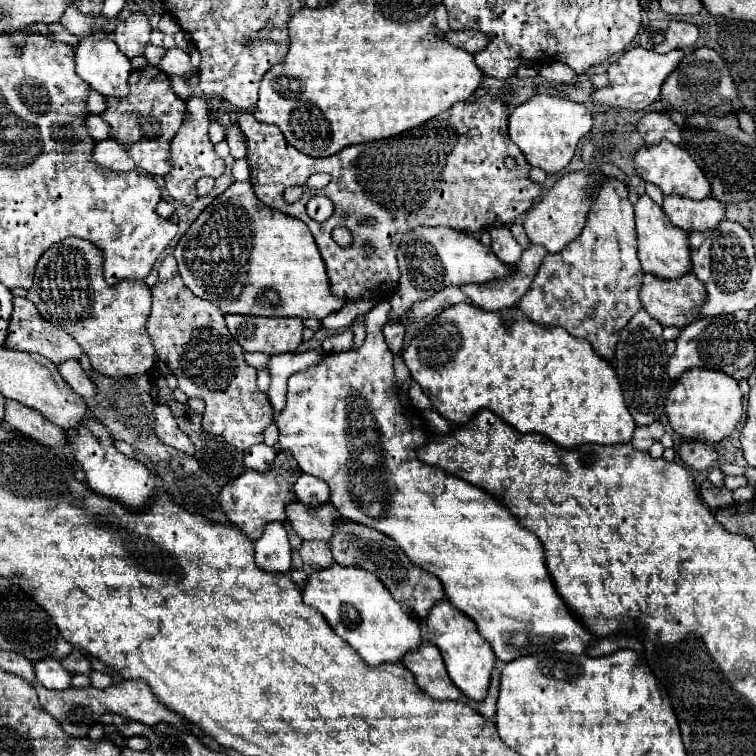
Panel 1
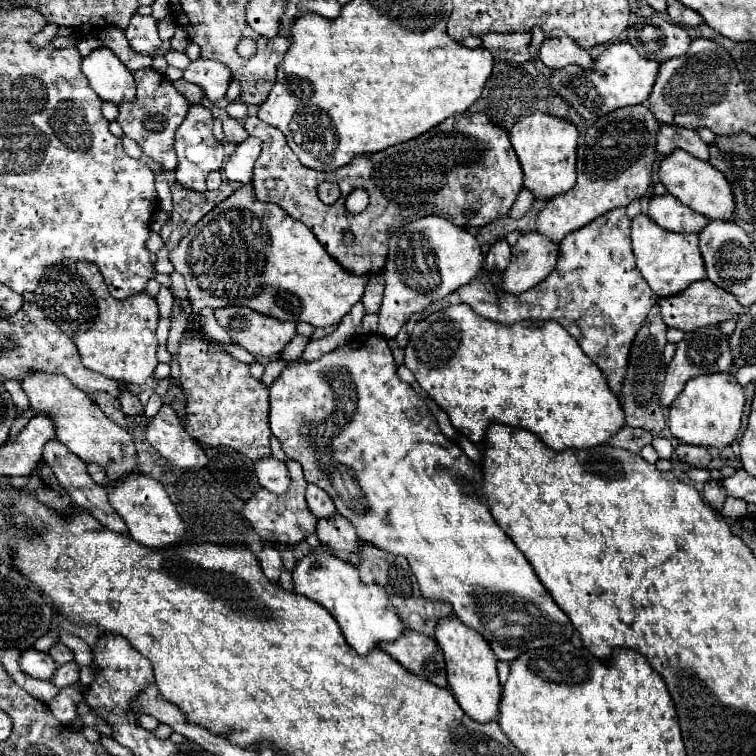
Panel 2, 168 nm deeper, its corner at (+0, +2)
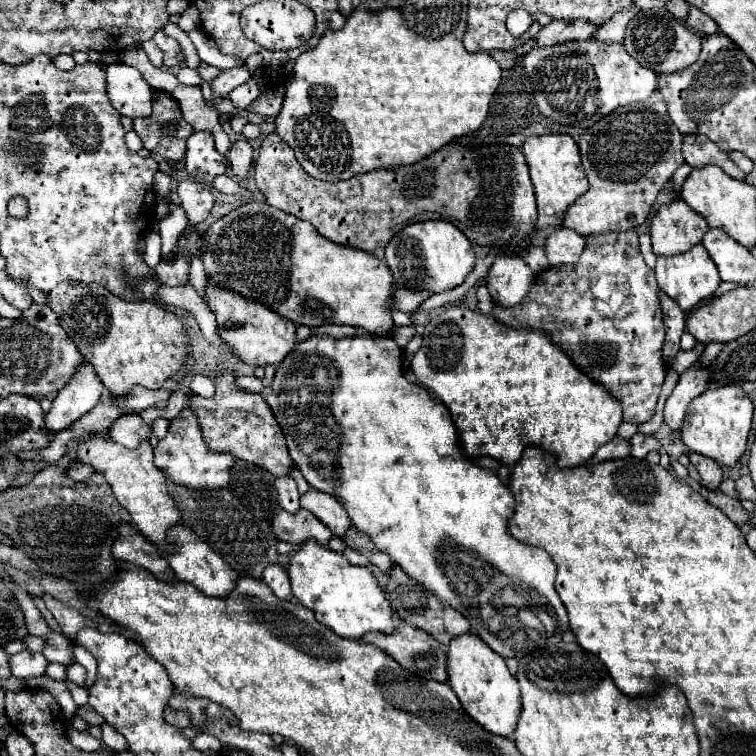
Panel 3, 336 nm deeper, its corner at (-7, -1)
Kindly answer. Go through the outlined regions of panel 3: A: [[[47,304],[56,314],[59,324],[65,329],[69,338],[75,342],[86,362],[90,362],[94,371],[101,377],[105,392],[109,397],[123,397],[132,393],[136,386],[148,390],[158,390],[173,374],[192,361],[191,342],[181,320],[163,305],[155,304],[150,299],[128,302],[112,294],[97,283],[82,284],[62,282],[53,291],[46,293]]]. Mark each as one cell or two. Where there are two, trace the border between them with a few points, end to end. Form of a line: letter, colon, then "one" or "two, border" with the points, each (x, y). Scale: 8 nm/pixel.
A: one

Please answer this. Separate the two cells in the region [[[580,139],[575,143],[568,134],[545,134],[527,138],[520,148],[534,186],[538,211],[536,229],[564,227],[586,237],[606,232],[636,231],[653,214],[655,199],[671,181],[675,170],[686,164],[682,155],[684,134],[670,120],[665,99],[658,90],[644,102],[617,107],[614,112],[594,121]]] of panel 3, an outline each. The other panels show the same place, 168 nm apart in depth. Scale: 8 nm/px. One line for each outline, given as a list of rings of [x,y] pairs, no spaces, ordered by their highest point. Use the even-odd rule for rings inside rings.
[[[660,91],[644,102],[620,106],[594,121],[577,142],[589,190],[567,209],[563,225],[581,236],[638,230],[654,212],[659,192],[675,170],[686,164],[682,155],[684,134],[670,120]]]
[[[545,134],[527,138],[520,148],[534,186],[538,211],[536,229],[562,227],[569,206],[590,188],[578,145],[573,140],[568,134]]]

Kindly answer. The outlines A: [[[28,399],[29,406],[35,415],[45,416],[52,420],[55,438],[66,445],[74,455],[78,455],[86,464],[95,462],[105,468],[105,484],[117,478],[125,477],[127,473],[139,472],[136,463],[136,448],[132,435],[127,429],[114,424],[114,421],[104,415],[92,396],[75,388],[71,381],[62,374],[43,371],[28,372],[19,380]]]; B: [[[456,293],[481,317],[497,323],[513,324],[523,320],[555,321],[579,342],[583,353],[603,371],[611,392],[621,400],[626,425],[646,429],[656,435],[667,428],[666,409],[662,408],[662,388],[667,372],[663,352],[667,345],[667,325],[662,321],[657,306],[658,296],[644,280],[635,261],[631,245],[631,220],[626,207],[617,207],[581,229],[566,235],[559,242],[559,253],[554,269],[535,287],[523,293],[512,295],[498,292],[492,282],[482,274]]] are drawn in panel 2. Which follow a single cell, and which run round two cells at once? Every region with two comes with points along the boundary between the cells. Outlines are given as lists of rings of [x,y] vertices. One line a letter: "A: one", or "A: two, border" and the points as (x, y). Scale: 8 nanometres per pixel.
A: one
B: two, border (656, 304), (649, 310), (643, 323), (631, 340), (627, 365), (621, 382), (620, 398)

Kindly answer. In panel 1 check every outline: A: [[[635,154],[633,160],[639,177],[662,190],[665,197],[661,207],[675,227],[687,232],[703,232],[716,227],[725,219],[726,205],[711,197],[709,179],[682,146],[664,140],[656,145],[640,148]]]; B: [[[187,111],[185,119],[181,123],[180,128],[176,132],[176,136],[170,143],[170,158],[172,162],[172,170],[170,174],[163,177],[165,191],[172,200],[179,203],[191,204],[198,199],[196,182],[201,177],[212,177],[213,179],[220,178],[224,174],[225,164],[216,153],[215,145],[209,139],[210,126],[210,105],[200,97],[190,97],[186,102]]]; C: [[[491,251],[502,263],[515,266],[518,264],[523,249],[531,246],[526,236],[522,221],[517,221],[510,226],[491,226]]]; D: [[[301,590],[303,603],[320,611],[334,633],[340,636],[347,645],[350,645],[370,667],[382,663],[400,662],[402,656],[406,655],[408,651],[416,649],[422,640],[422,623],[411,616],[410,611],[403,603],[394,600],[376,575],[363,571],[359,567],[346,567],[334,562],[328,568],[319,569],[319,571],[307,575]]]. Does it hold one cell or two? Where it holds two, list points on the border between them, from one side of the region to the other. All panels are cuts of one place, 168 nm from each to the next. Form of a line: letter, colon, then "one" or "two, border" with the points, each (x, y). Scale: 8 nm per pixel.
A: two, border (665, 196), (678, 194), (693, 199), (710, 197)
B: one
C: two, border (509, 226), (512, 236), (523, 248)
D: one

